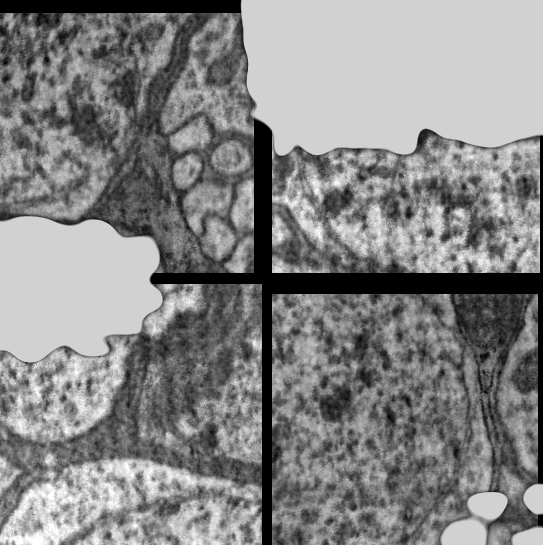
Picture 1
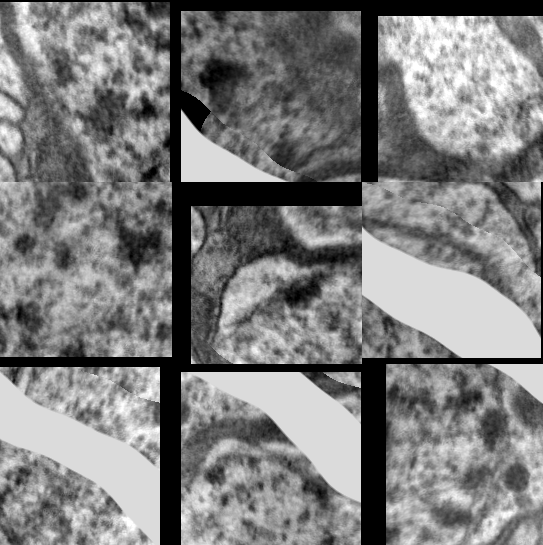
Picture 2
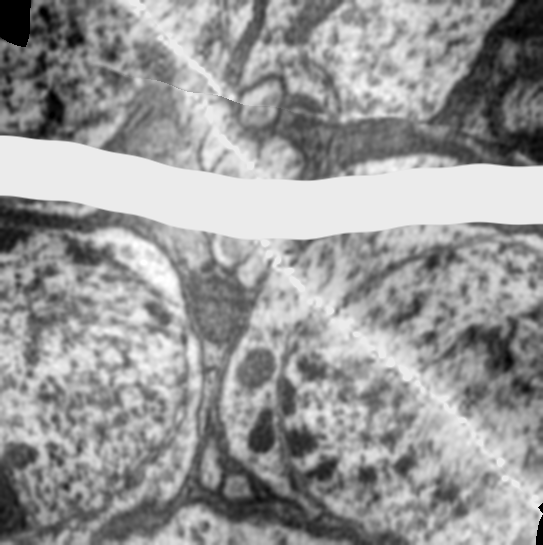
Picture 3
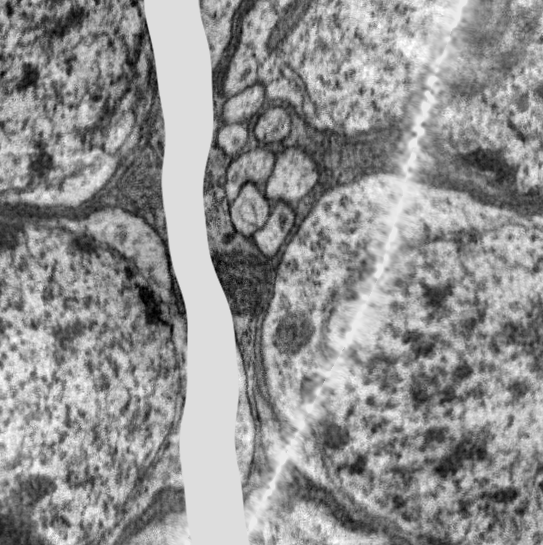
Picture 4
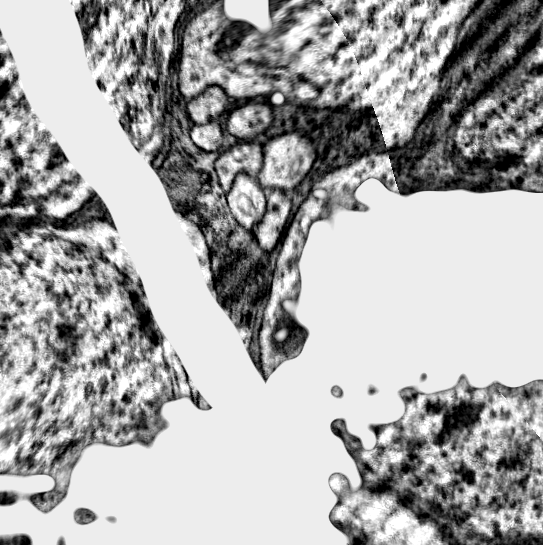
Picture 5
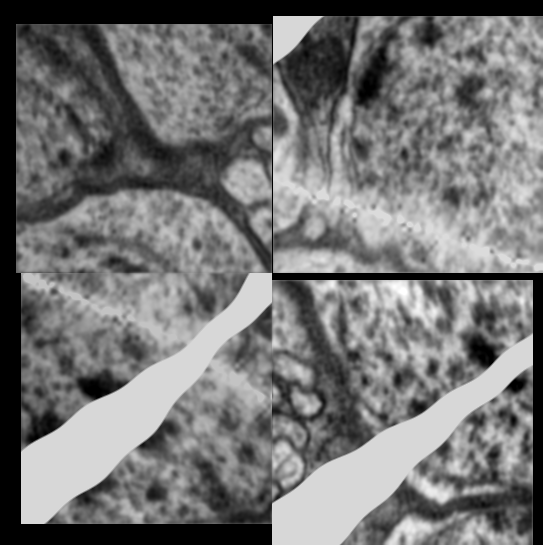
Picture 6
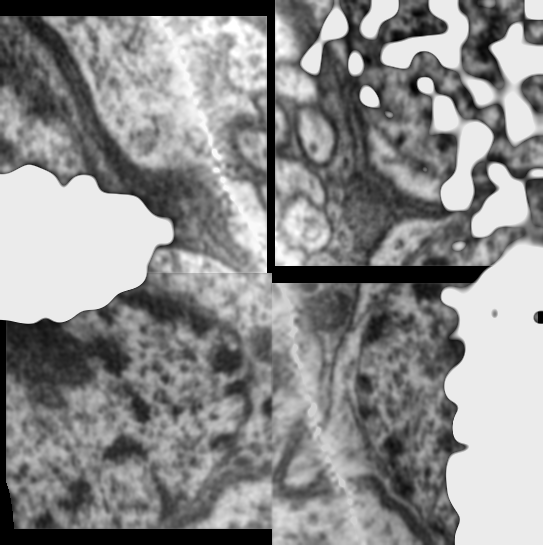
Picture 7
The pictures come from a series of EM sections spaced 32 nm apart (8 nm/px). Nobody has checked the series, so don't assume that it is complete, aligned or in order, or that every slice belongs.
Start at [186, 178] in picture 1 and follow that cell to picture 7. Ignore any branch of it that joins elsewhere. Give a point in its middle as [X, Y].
[318, 140]

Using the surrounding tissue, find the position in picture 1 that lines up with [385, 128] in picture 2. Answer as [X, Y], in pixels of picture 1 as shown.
[139, 404]

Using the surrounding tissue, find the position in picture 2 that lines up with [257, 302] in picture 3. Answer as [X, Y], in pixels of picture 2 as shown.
[532, 259]

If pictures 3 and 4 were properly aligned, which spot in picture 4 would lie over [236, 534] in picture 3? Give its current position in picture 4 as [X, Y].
[289, 526]

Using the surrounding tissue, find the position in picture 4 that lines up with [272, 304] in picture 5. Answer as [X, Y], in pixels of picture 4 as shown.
[276, 303]

